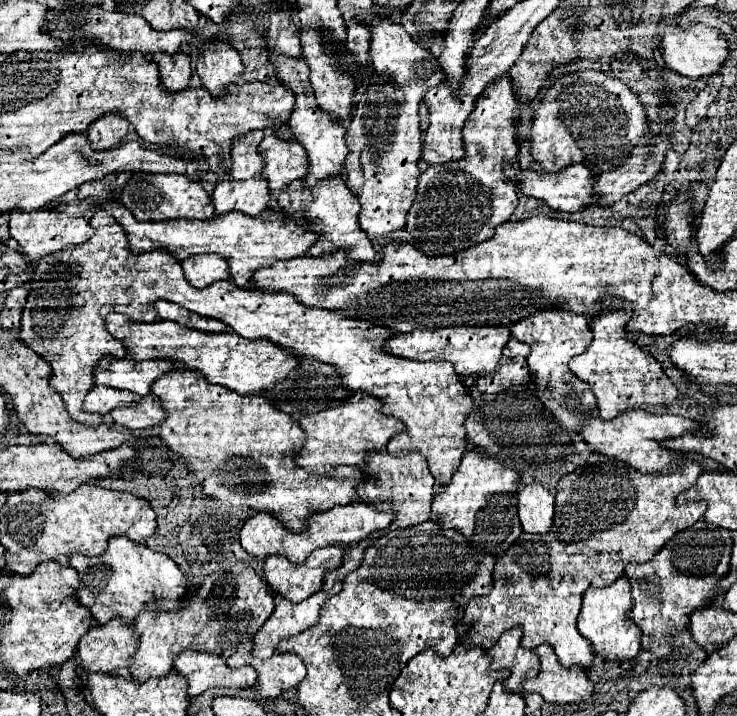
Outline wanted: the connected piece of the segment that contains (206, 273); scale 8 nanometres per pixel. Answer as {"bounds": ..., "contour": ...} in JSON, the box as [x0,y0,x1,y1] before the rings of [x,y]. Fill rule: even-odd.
{"bounds":[180,255,230,287],"contour":[[[218,255],[188,257],[180,265],[182,265],[182,271],[192,287],[208,287],[214,281],[230,279],[228,263]]]}

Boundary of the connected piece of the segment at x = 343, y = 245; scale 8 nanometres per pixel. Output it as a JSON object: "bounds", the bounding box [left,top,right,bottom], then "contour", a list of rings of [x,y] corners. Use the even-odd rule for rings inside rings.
{"bounds":[278,175,378,261],"contour":[[[340,175],[340,179],[328,179],[328,183],[320,183],[320,187],[314,187],[312,191],[304,191],[304,187],[300,187],[300,183],[304,183],[304,179],[298,179],[298,181],[292,181],[278,197],[278,203],[282,207],[282,211],[286,215],[290,215],[302,229],[306,231],[312,231],[312,233],[318,233],[318,241],[310,247],[310,255],[312,257],[320,257],[324,253],[334,253],[338,249],[348,249],[348,257],[354,259],[354,261],[376,261],[378,259],[378,253],[374,251],[368,235],[364,235],[364,231],[360,229],[360,223],[358,223],[358,213],[360,213],[360,203],[356,199],[356,195],[352,195],[352,191],[348,189],[348,185],[344,183],[342,179],[344,175]]]}

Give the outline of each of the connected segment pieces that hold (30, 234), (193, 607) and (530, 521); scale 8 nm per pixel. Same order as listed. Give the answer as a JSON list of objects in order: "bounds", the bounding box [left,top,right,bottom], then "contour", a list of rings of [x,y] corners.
[{"bounds":[10,209,92,261],"contour":[[[38,209],[32,213],[24,211],[12,211],[10,213],[10,237],[18,243],[18,251],[30,257],[30,261],[40,261],[44,255],[52,255],[62,249],[78,247],[80,243],[88,241],[92,235],[92,227],[86,219],[76,219],[64,213],[58,213],[54,209]]]},{"bounds":[130,563,274,683],"contour":[[[242,563],[234,565],[228,573],[214,573],[204,579],[202,587],[194,597],[188,597],[188,605],[180,611],[142,611],[134,621],[134,631],[138,633],[138,649],[132,657],[130,673],[138,683],[150,677],[166,677],[174,659],[190,649],[192,645],[204,645],[210,655],[220,655],[228,659],[234,655],[240,643],[250,641],[266,619],[274,611],[274,593],[264,583],[262,575],[254,569],[242,569]]]},{"bounds":[518,485,554,533],"contour":[[[522,485],[518,489],[518,515],[526,533],[548,533],[554,519],[554,495],[542,485]]]}]

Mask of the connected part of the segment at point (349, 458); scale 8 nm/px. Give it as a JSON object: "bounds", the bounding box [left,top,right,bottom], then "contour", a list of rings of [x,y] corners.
{"bounds":[296,393,404,475],"contour":[[[356,393],[346,405],[302,417],[300,427],[306,431],[306,445],[296,455],[296,463],[320,475],[340,465],[362,465],[366,461],[366,455],[382,451],[392,435],[404,431],[404,423],[390,415],[384,415],[380,411],[380,401],[366,393]]]}

